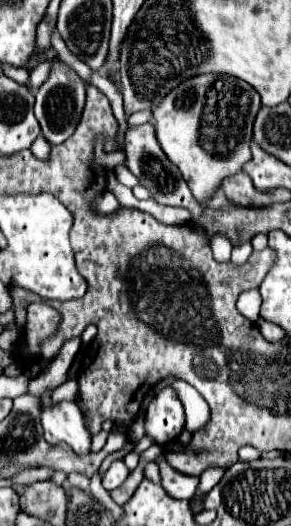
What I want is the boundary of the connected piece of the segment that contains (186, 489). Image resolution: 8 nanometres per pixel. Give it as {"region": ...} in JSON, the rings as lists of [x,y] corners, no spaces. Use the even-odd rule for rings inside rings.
{"region":[[[163,453],[157,457],[155,463],[159,465],[159,471],[161,471],[161,487],[167,491],[169,497],[173,497],[173,499],[191,499],[193,497],[193,493],[197,491],[197,485],[199,485],[199,477],[183,475],[177,469],[173,469],[171,465],[167,465],[163,461]]]}

